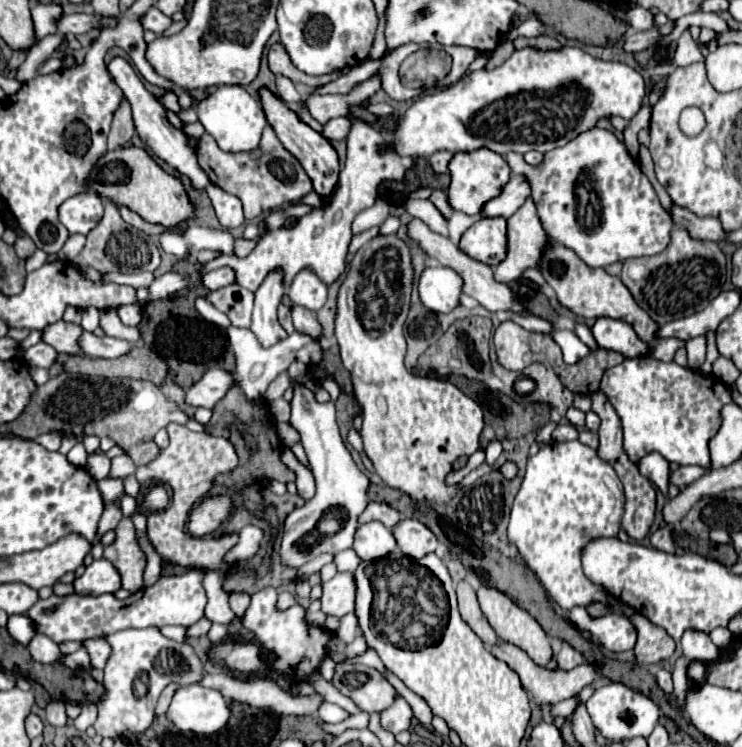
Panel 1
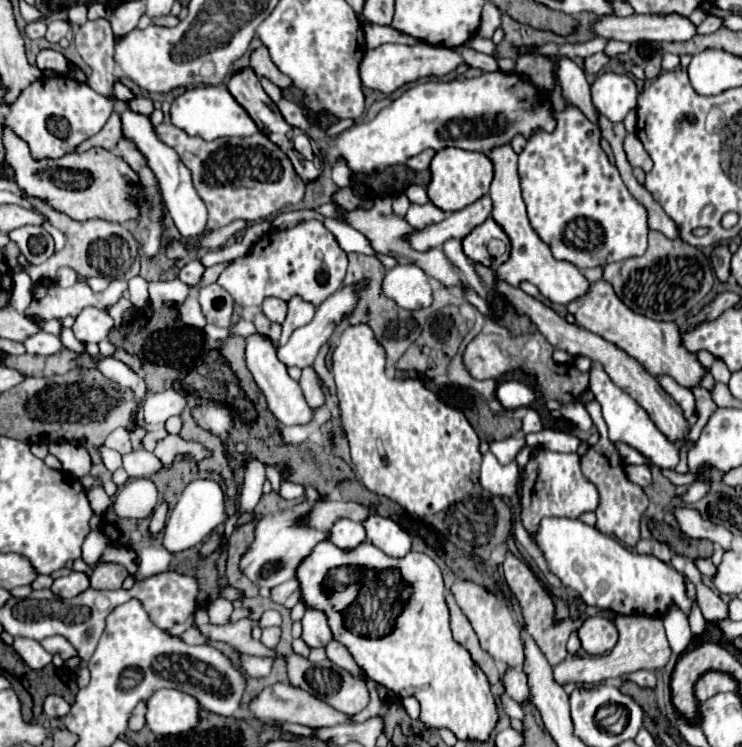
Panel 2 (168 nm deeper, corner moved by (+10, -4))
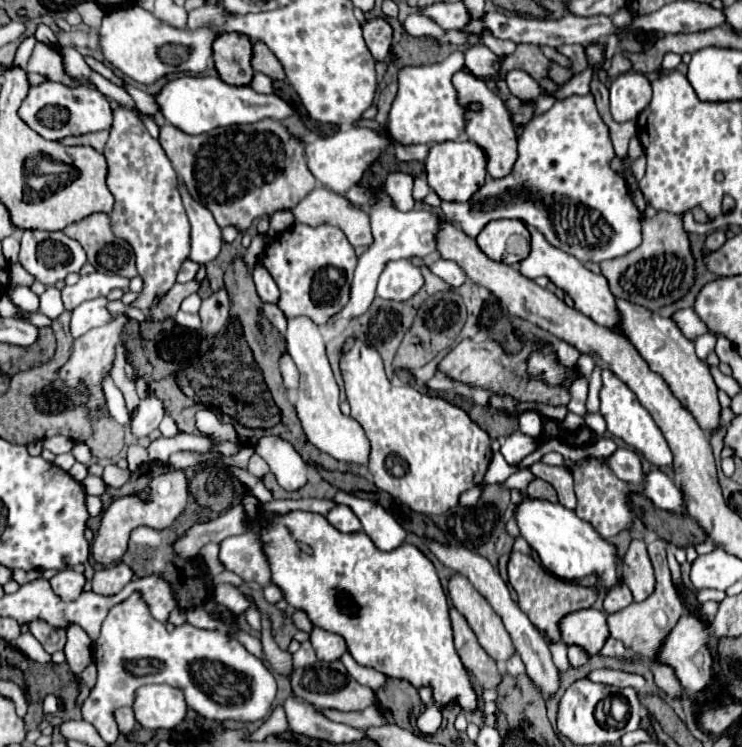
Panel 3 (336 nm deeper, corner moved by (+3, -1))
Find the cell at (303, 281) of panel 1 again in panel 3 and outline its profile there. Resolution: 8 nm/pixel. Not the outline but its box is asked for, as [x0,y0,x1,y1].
[285,317,369,465]

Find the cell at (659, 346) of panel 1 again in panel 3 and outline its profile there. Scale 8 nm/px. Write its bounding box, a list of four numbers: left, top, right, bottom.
[695,333,715,359]

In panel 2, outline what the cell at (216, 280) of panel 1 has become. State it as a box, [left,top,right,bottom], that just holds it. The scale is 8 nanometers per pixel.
[178,260,202,286]

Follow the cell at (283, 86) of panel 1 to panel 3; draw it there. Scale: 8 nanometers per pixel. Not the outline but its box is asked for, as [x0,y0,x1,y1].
[251,73,275,95]

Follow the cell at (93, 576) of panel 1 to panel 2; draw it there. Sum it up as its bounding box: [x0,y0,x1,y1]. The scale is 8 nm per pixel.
[50,572,90,598]

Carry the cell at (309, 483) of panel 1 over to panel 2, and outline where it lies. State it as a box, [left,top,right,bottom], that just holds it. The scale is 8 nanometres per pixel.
[280,472,304,500]

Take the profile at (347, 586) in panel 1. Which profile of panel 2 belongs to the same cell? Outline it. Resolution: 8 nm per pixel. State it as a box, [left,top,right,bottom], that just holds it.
[302,610,332,648]

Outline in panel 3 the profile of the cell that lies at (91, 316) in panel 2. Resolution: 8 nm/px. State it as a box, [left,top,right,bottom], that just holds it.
[71,297,111,337]

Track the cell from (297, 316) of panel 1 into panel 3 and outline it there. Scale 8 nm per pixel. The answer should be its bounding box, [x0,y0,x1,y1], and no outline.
[253,263,279,305]

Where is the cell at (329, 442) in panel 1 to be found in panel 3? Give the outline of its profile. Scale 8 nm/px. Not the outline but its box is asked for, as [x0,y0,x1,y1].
[219,533,271,587]

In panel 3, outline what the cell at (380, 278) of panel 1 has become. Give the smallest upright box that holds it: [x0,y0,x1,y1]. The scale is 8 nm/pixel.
[341,339,491,515]

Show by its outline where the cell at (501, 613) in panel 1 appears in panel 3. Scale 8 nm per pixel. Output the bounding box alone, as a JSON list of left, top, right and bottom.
[449,575,515,665]

